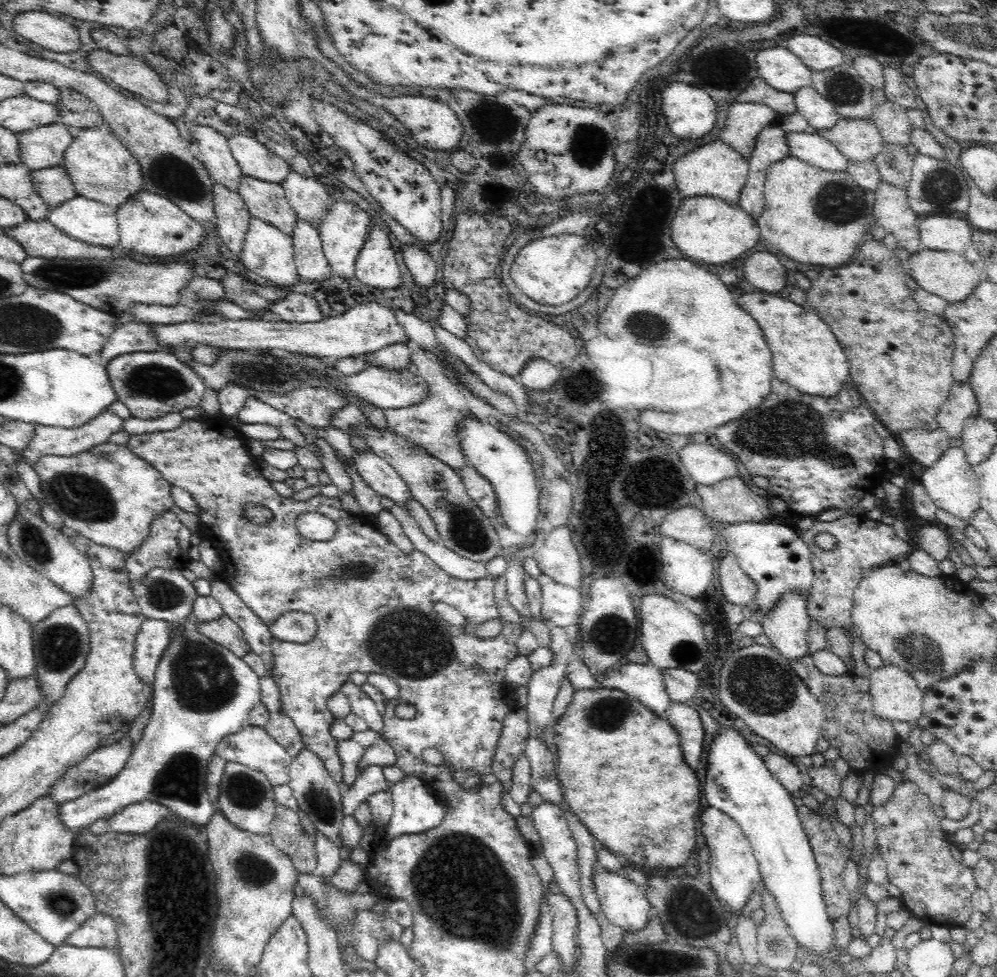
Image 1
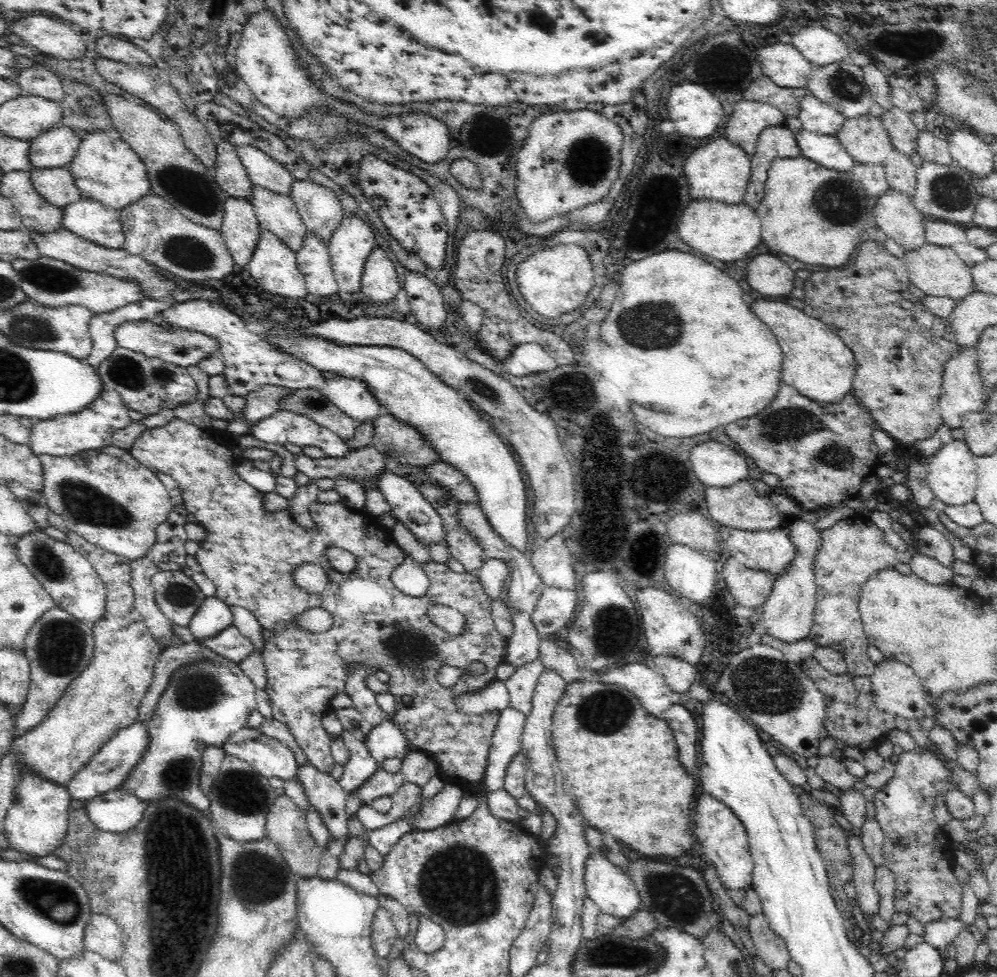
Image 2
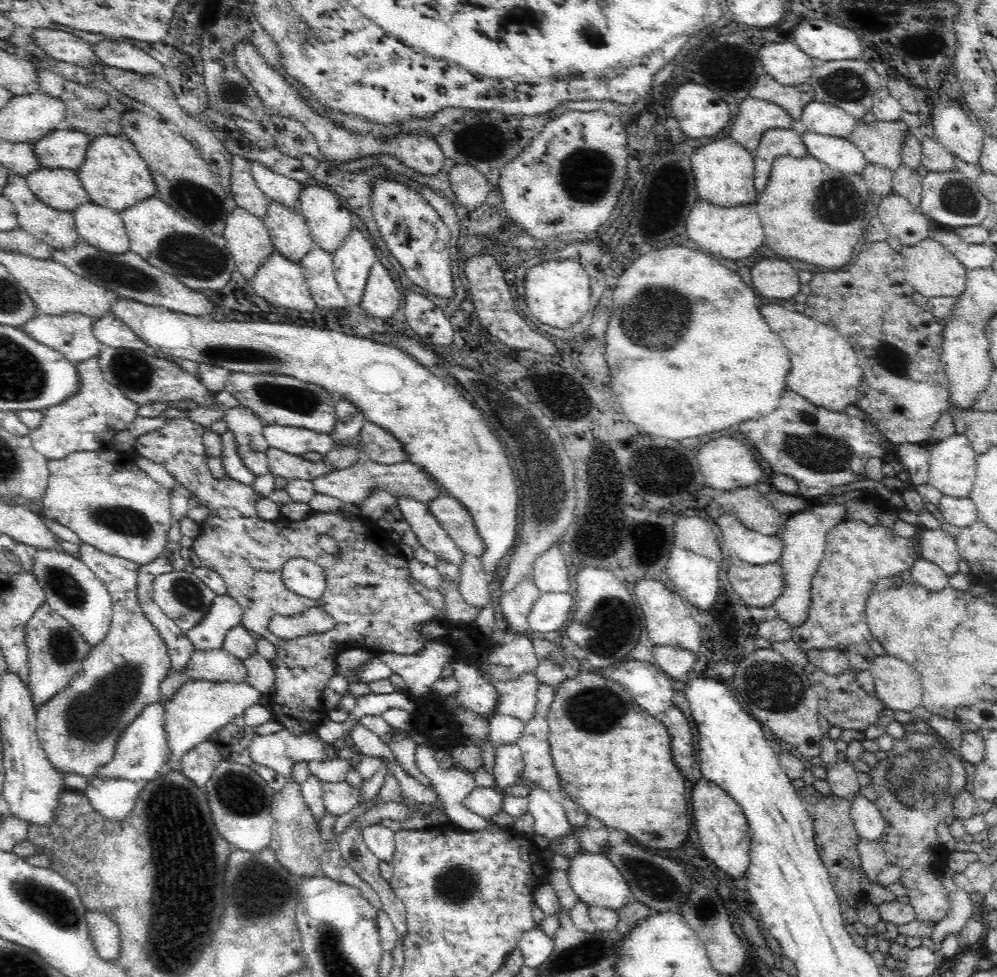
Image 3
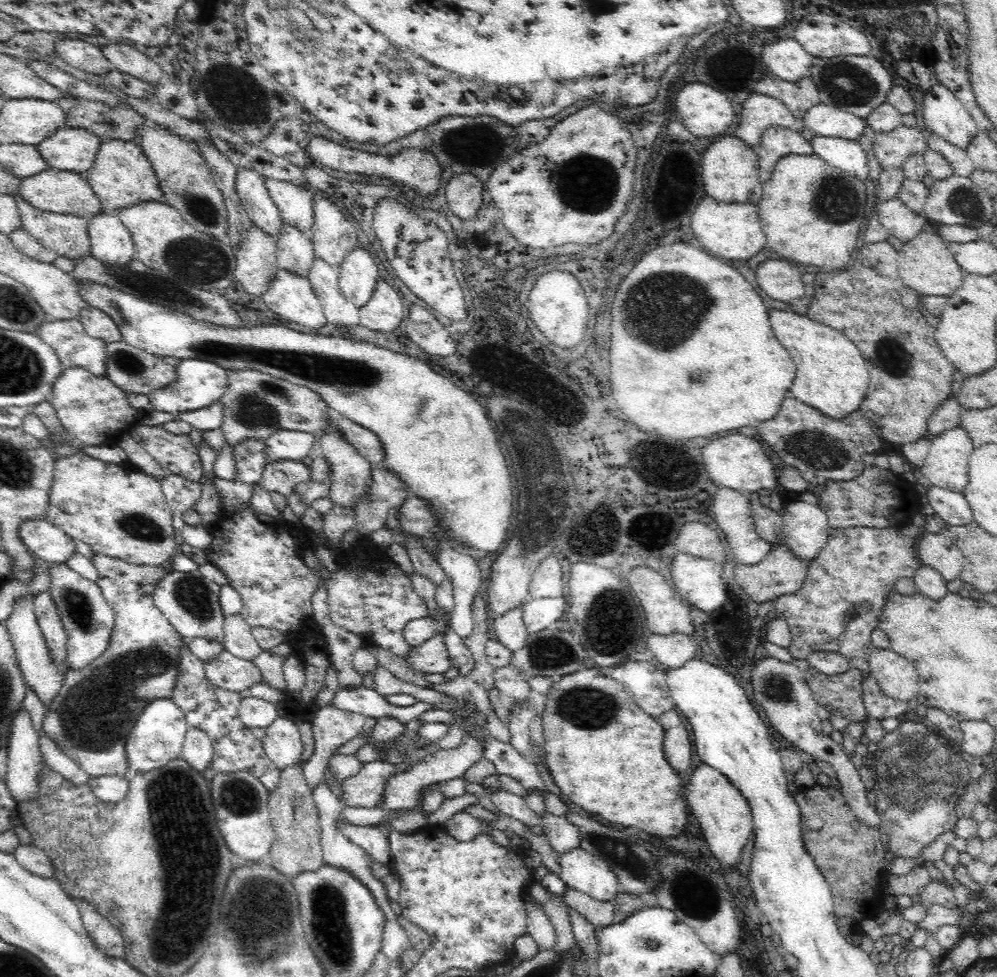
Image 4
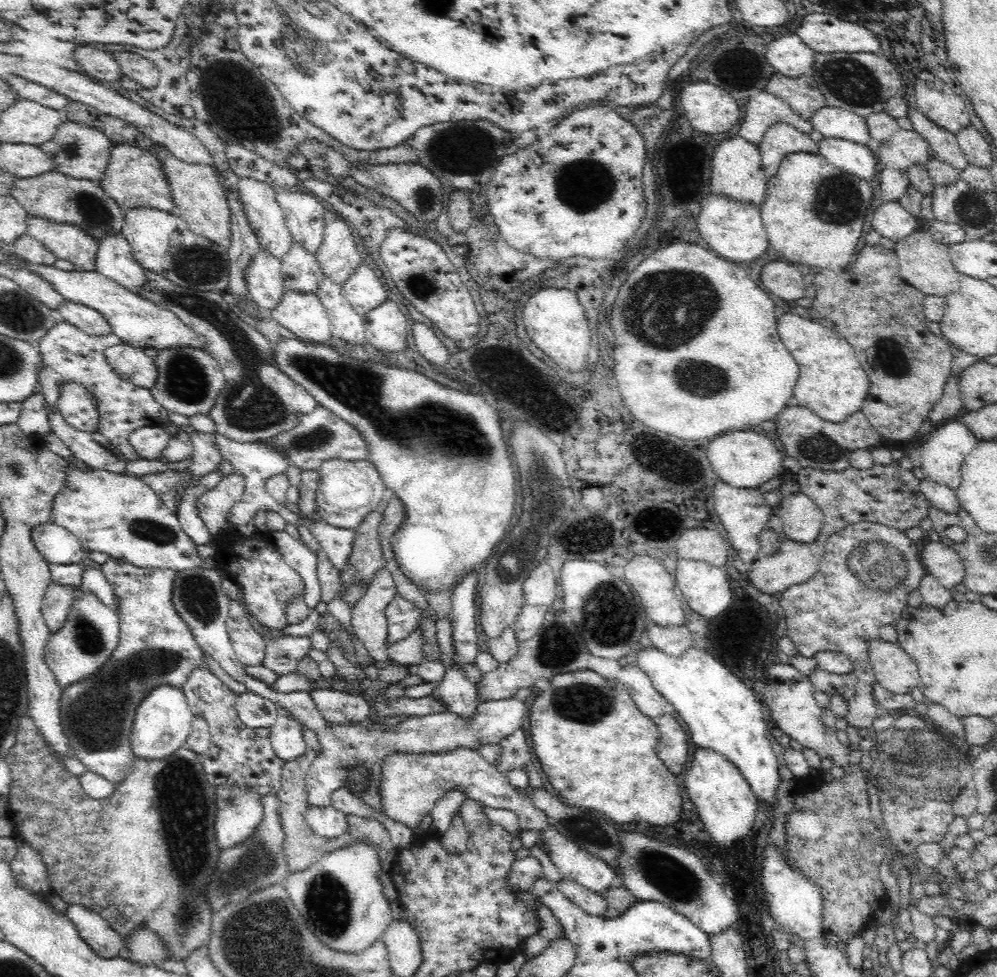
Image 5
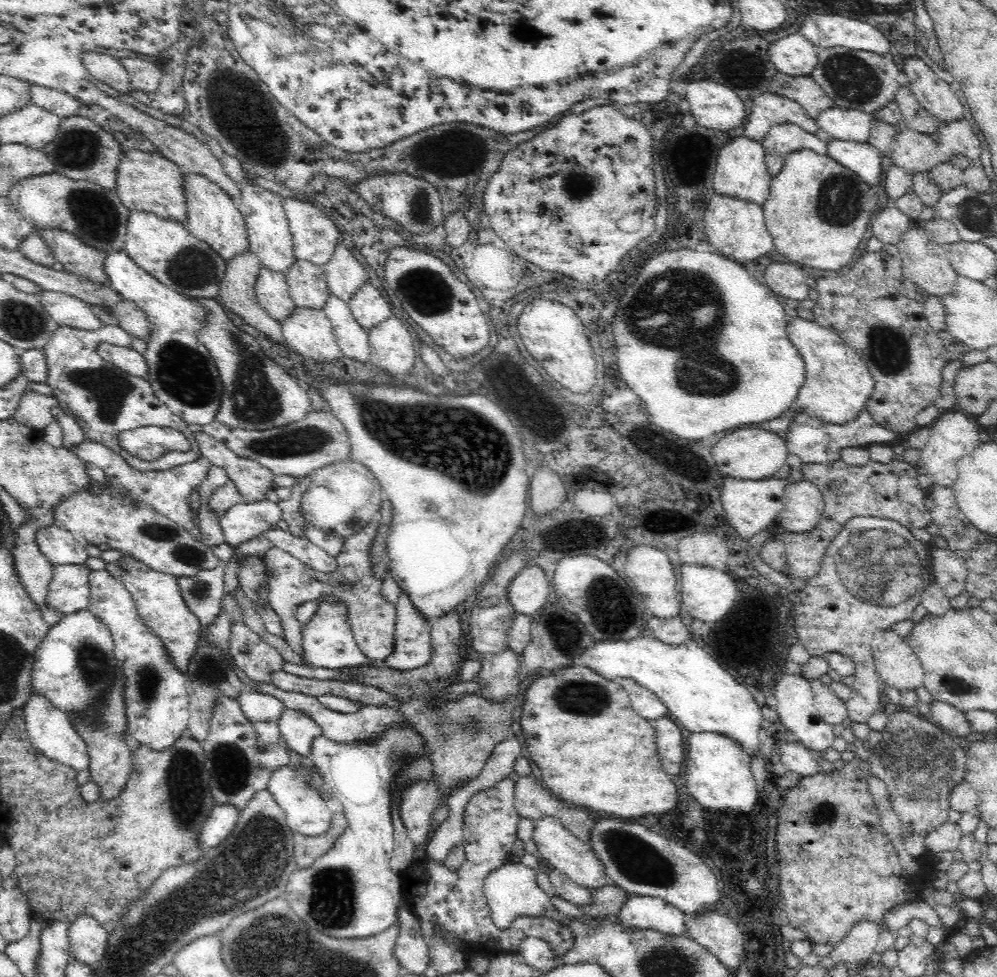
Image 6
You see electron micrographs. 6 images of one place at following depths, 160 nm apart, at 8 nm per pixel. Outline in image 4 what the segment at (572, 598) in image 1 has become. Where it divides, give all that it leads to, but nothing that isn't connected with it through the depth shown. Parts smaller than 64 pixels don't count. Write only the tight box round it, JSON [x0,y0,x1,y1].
[522,598,566,634]

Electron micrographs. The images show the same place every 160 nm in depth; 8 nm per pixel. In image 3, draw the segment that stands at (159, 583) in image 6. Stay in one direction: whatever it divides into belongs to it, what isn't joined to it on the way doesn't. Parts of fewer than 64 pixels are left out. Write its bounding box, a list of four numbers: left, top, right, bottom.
[37,543,171,778]

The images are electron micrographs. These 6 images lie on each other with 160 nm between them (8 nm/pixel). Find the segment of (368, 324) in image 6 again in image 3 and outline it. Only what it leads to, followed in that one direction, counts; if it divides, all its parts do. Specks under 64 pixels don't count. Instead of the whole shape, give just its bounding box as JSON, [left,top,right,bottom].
[333,224,378,304]

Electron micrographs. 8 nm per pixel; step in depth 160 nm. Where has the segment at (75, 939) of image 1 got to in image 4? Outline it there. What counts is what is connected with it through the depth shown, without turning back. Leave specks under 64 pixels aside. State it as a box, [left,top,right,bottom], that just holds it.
[72,897,125,958]

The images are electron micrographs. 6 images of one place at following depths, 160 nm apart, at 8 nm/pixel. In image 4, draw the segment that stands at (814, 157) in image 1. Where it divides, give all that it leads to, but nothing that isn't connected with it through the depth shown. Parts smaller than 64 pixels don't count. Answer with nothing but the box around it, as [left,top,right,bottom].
[811,135,868,182]

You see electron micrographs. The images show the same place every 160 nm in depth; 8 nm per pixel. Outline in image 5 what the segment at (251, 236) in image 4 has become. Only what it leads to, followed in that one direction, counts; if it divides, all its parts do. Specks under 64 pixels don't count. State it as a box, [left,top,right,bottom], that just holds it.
[245,248,285,312]

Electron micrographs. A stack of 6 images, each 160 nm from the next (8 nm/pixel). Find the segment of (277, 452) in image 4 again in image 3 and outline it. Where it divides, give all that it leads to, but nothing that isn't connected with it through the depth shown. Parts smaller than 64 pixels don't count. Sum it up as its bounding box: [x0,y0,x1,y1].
[263,425,334,456]

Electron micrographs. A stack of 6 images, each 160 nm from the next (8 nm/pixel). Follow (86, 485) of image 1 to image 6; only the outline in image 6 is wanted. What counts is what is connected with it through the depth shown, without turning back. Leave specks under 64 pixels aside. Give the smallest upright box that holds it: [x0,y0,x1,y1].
[55,483,223,578]

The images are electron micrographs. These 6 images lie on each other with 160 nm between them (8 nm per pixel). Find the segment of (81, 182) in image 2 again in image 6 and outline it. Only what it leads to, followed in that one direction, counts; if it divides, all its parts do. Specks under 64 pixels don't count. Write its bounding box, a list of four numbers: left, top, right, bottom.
[117,149,188,226]

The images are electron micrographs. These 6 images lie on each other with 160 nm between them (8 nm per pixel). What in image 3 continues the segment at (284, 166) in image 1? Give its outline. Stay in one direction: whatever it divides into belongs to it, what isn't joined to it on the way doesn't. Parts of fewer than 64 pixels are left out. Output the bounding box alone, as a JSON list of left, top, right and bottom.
[250,163,303,211]

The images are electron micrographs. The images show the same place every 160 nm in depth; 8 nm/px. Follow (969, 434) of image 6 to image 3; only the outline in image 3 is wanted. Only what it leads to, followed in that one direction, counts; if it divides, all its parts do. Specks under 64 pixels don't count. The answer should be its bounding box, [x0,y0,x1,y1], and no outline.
[927,433,977,497]

